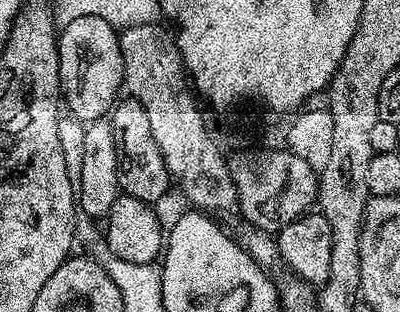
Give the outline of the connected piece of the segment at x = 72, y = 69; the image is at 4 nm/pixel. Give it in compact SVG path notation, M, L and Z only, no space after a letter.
M78 16L63 23L58 34L62 102L80 124L105 117L116 105L124 85L120 36L113 23L102 16Z

